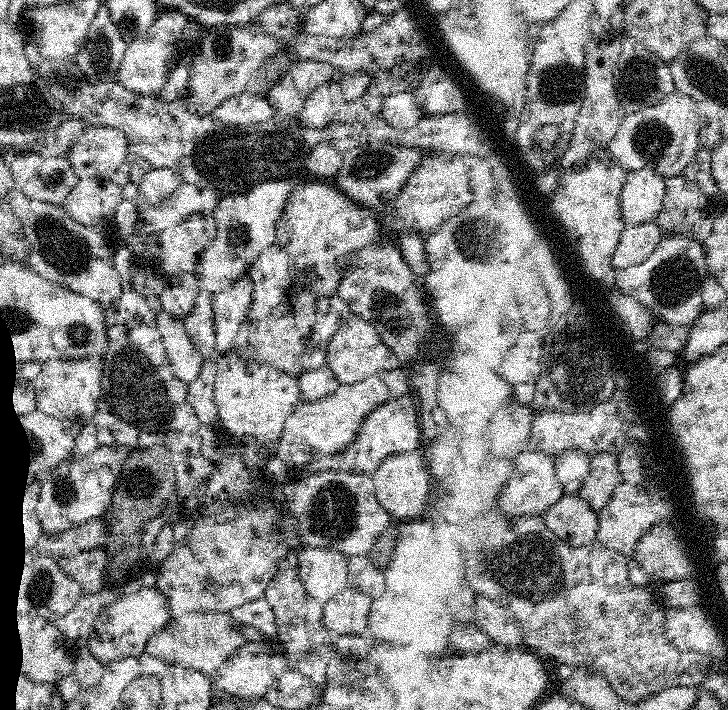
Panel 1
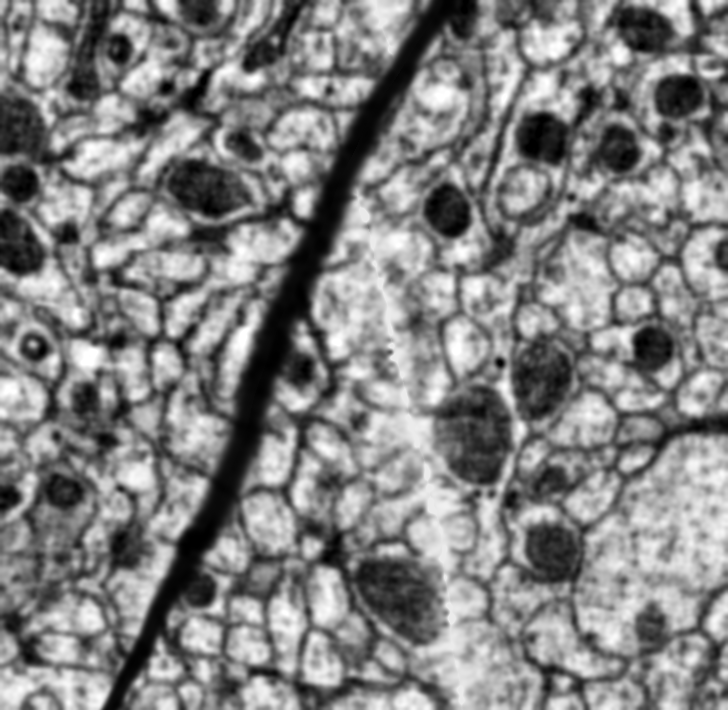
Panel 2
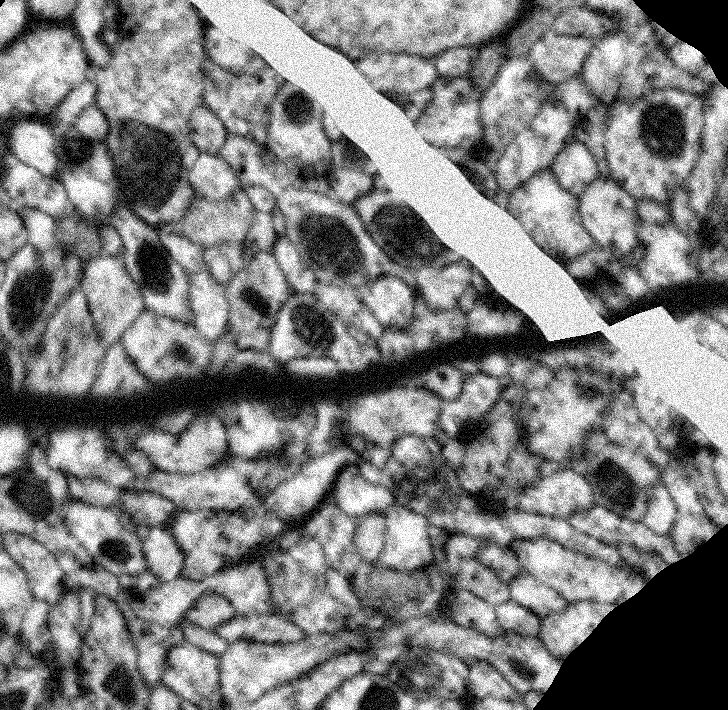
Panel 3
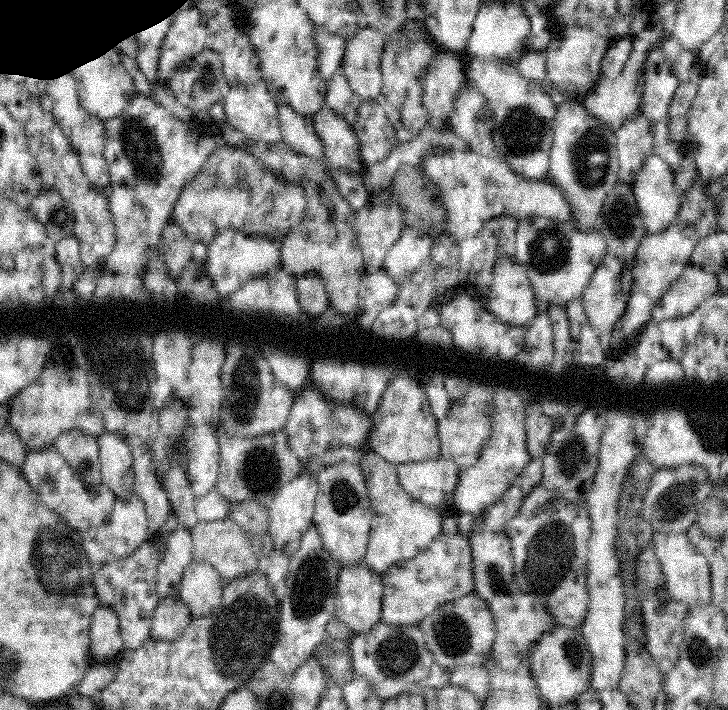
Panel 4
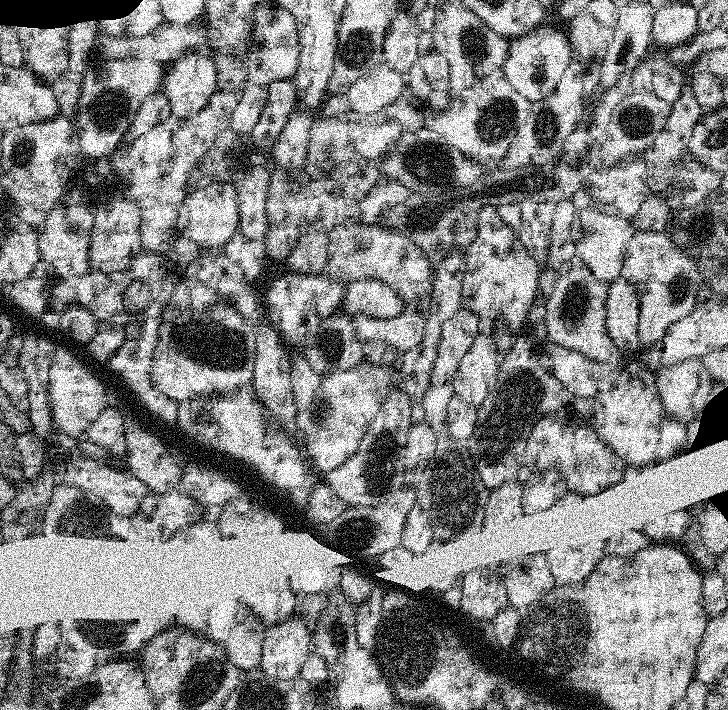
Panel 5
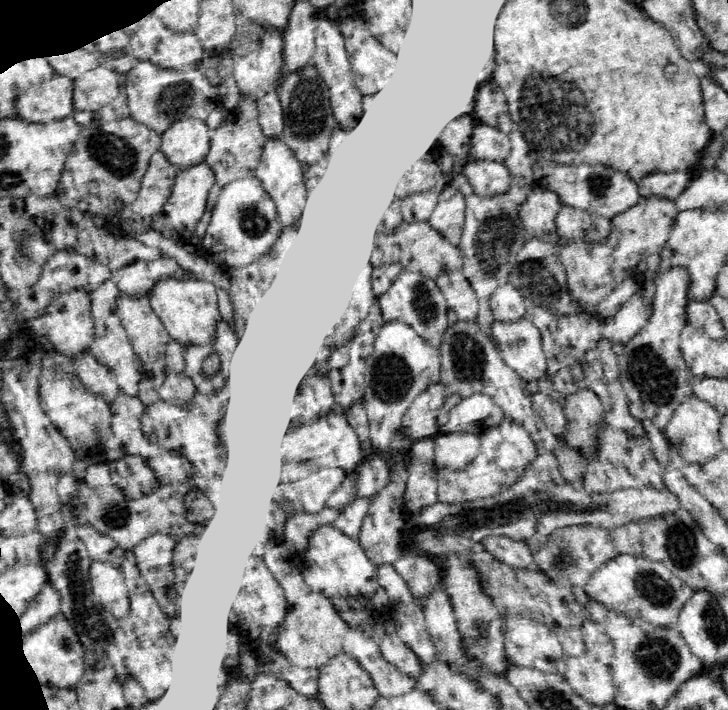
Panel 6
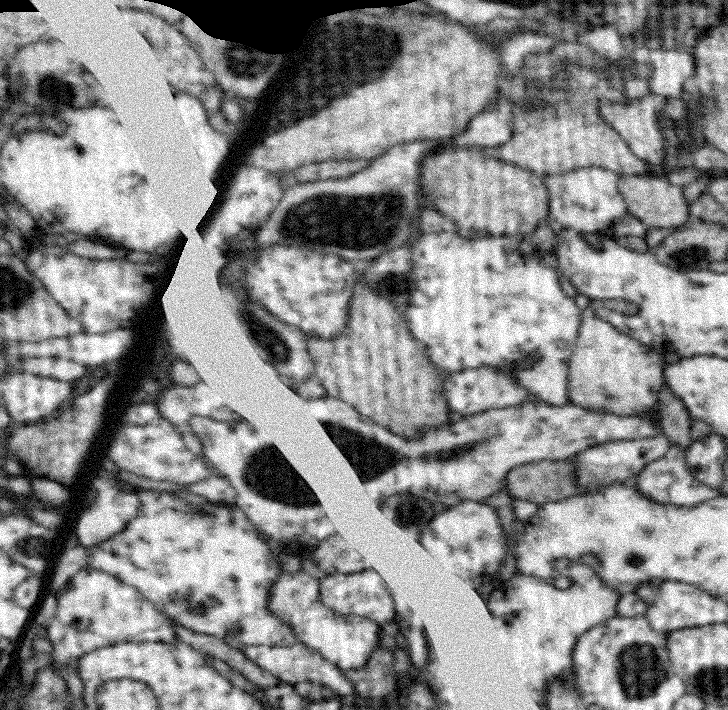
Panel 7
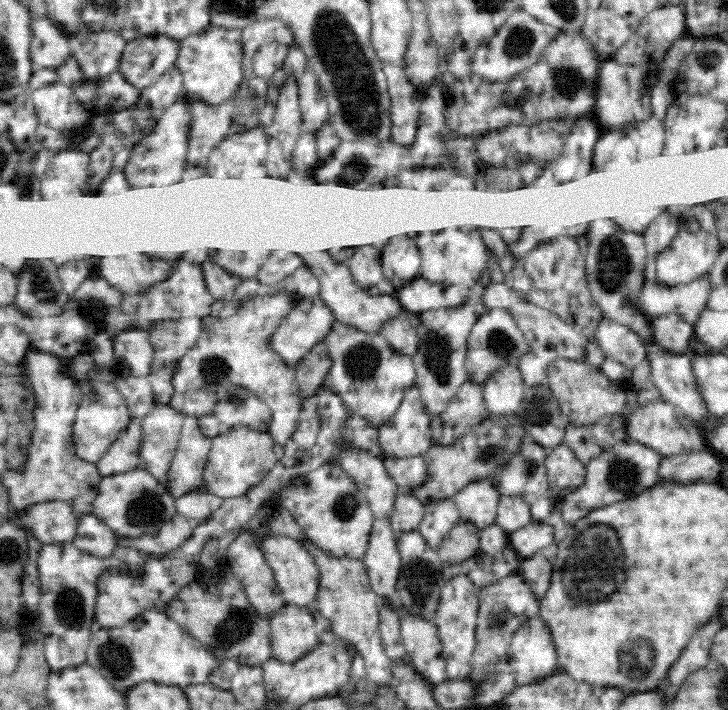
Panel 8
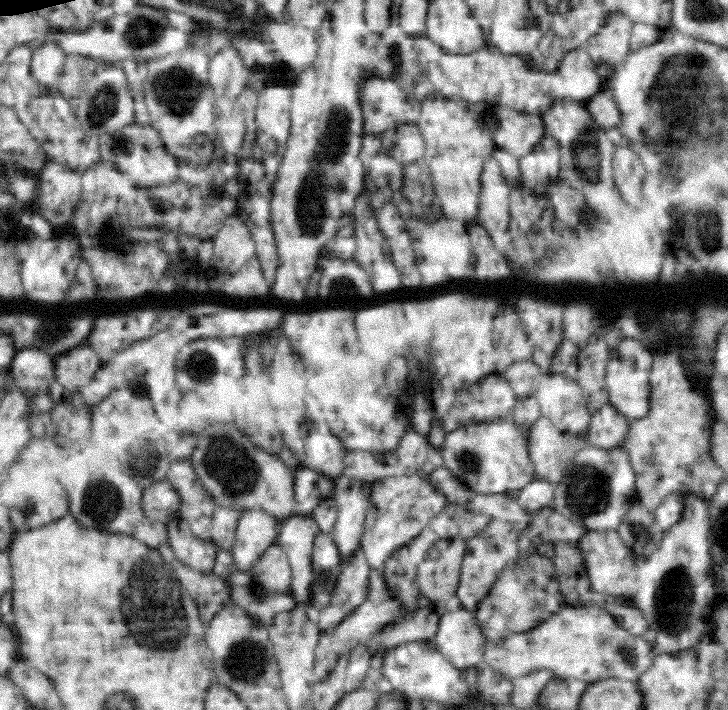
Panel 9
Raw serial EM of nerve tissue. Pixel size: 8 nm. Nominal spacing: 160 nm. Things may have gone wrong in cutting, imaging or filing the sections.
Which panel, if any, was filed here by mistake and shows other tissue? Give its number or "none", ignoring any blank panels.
7

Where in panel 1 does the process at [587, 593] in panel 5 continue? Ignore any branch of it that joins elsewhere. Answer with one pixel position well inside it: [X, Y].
[716, 461]

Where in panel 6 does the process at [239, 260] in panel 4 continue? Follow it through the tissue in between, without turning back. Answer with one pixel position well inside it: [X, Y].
[505, 551]

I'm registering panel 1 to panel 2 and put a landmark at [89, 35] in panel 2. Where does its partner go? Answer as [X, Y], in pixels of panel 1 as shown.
[98, 25]

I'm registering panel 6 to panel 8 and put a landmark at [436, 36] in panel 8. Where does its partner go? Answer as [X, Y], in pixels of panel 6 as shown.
[579, 621]

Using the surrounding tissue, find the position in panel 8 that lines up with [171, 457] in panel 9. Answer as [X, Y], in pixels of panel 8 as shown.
[557, 445]

